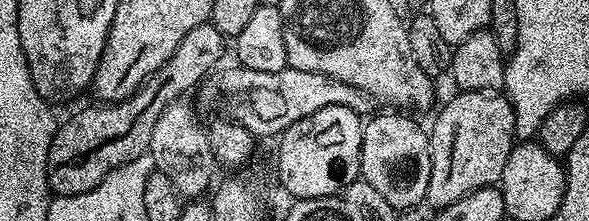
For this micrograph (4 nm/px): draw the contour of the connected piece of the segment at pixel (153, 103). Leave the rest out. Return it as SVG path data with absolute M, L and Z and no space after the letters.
M199 21L190 27L182 40L174 44L172 57L164 65L153 68L143 78L140 86L125 99L106 101L102 107L86 107L70 120L59 122L48 149L48 181L55 196L88 193L100 185L108 172L114 171L128 161L145 155L152 138L152 129L165 107L175 99L185 96L193 83L198 83L228 51L227 40L209 21Z

